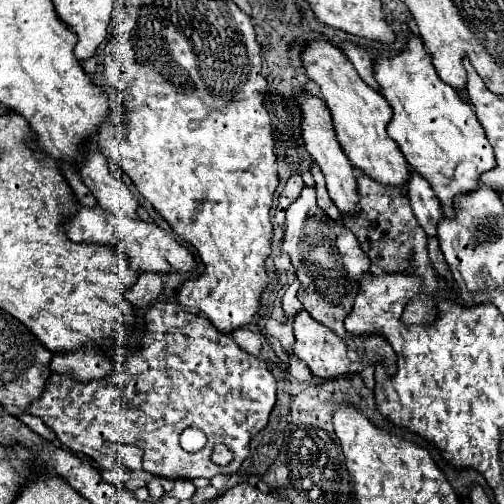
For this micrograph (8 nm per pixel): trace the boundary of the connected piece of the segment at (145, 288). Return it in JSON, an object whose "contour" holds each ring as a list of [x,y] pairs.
{"contour":[[[144,273],[138,277],[138,281],[124,293],[124,299],[142,309],[142,307],[148,307],[152,305],[158,295],[162,293],[162,277],[160,275],[152,275],[152,273]]]}

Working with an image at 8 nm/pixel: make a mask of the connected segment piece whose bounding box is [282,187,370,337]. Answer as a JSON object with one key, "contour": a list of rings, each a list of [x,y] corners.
{"contour":[[[304,187],[300,197],[288,207],[282,253],[290,257],[294,275],[302,283],[296,297],[304,311],[308,311],[318,323],[324,323],[328,329],[336,331],[336,335],[346,337],[344,319],[348,317],[348,311],[352,311],[362,277],[370,273],[370,259],[360,249],[356,235],[348,231],[348,227],[332,221],[316,205],[314,189]]]}

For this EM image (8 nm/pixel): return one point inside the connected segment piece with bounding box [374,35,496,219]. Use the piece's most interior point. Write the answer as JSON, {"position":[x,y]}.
{"position":[437,130]}

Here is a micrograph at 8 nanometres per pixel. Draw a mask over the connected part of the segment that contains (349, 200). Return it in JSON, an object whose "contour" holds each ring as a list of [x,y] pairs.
{"contour":[[[304,95],[304,143],[308,153],[314,157],[314,161],[318,163],[320,171],[324,173],[326,179],[326,187],[330,193],[330,199],[334,201],[334,205],[340,209],[342,215],[354,215],[360,211],[360,203],[358,203],[358,183],[356,183],[356,171],[352,169],[352,163],[348,161],[348,157],[344,155],[334,127],[332,127],[332,115],[328,111],[328,107],[316,97],[316,95]]]}

